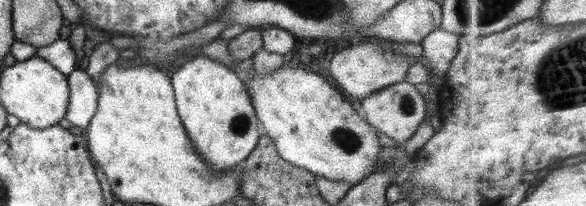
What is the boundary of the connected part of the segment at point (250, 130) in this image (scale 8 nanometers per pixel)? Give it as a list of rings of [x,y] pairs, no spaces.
[[[205,55],[185,63],[171,75],[170,80],[179,117],[199,157],[218,172],[243,164],[262,133],[245,83],[231,68]]]

